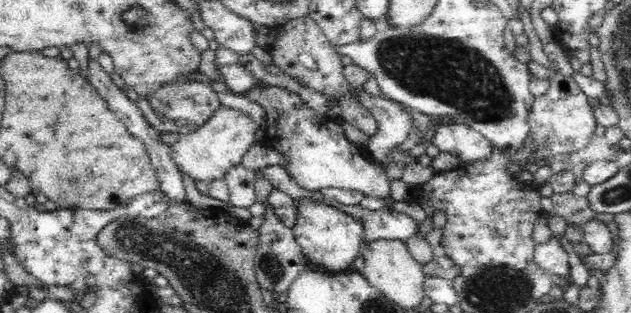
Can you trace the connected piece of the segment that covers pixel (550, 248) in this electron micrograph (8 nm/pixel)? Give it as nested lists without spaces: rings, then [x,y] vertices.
[[[552,236],[544,244],[534,246],[534,260],[538,266],[552,274],[569,278],[570,264],[568,253],[557,237]]]

